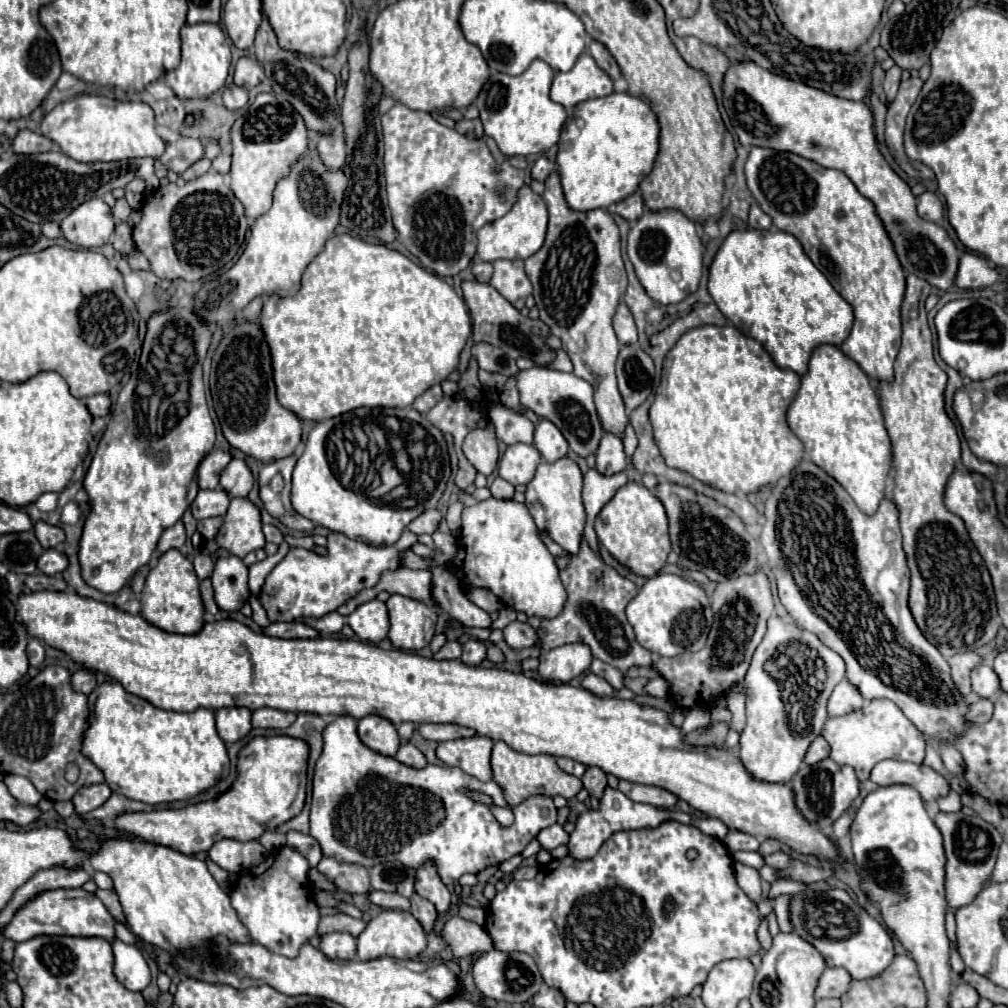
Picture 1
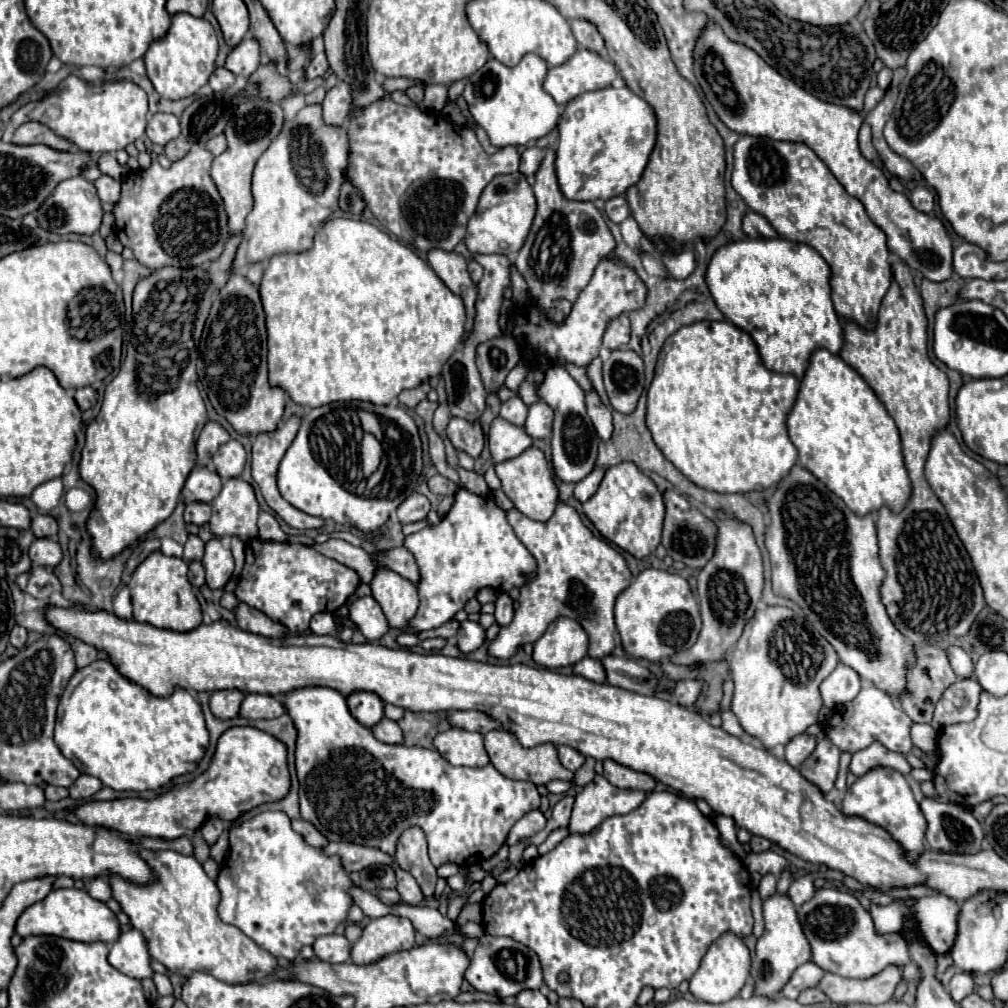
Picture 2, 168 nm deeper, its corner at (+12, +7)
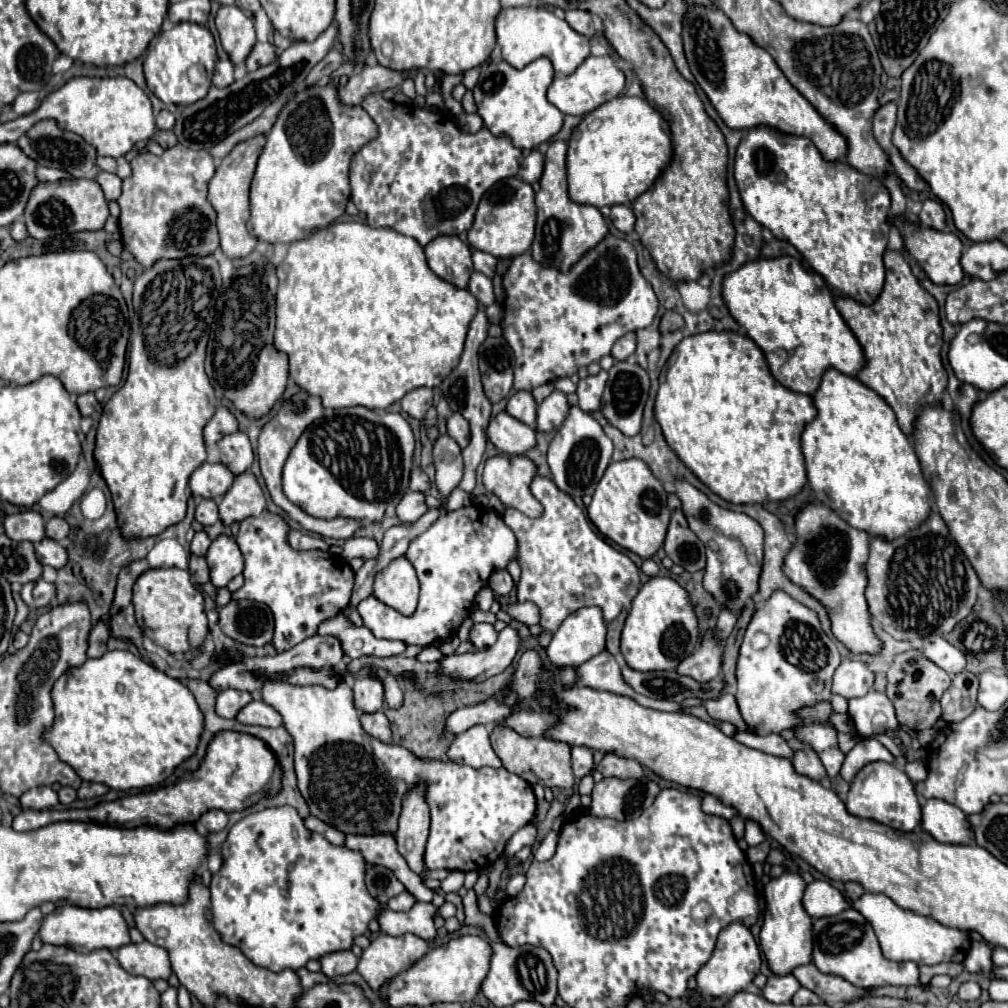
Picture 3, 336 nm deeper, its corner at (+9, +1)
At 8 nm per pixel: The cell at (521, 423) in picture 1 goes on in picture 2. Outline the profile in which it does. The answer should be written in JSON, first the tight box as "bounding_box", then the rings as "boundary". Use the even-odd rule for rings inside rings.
{"bounding_box":[500,396,528,426],"boundary":[[[512,396],[510,400],[506,400],[500,410],[500,416],[516,426],[524,426],[526,414],[528,414],[528,406],[518,396]]]}

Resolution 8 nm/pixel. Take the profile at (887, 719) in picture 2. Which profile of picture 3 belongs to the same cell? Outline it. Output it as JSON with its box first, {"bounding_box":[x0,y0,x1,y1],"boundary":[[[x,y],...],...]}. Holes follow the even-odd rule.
{"bounding_box":[849,690,901,738],"boundary":[[[875,690],[861,698],[849,700],[849,720],[861,738],[873,738],[889,730],[897,732],[901,728],[891,700]]]}

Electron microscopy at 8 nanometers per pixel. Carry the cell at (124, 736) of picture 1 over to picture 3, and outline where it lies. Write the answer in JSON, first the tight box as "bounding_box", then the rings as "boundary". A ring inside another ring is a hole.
{"bounding_box":[45,652,203,790],"boundary":[[[105,652],[101,658],[89,658],[81,668],[71,668],[67,692],[67,702],[55,704],[55,724],[45,732],[45,740],[83,780],[105,784],[111,790],[151,788],[167,780],[177,766],[197,752],[203,714],[193,694],[183,682],[155,670],[131,652]]]}

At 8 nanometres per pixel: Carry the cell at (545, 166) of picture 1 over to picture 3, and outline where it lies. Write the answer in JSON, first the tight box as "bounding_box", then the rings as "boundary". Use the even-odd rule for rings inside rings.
{"bounding_box":[517,150,545,184],"boundary":[[[531,150],[529,154],[525,154],[517,178],[521,178],[527,184],[537,182],[541,178],[541,174],[543,174],[543,164],[545,164],[543,160],[545,160],[545,156],[539,150]]]}

